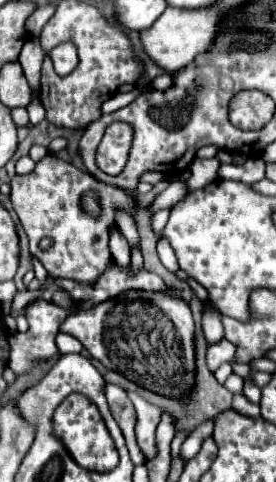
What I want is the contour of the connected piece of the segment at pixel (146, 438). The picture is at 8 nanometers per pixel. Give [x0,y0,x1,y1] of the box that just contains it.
[126,391,162,461]

